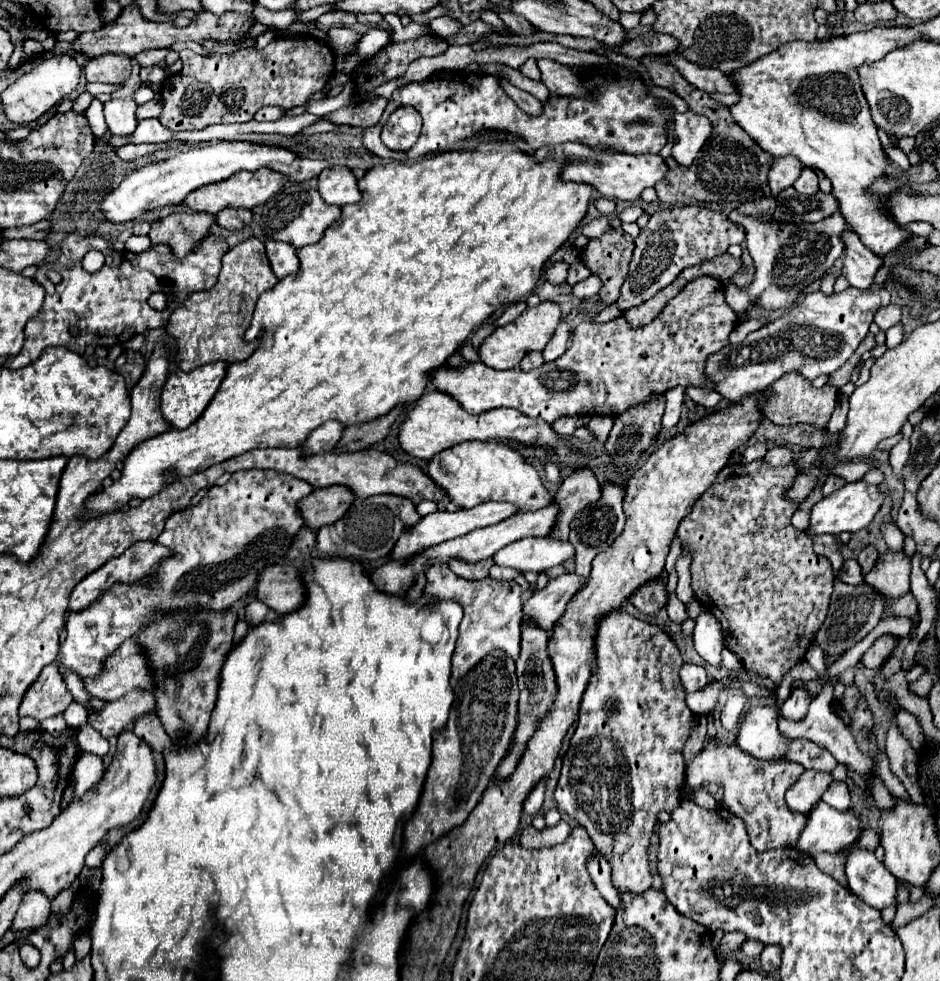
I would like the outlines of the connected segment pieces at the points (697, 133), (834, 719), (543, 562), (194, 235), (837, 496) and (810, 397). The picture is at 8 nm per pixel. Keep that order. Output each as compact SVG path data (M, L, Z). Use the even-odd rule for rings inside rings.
M673 110L674 116L674 146L672 146L672 158L680 166L690 166L694 158L698 156L700 148L712 134L712 124L706 116L684 112L678 114Z
M830 684L822 686L822 692L820 692L818 698L814 700L814 704L810 704L810 710L808 710L806 718L800 720L800 722L790 722L790 720L786 720L782 714L778 714L776 722L778 722L780 734L782 734L784 738L806 738L806 740L812 740L812 742L828 748L828 750L832 752L832 756L834 756L840 764L846 764L850 770L854 770L858 776L862 776L862 778L868 782L870 794L874 796L876 806L878 806L880 810L890 810L890 808L894 808L894 802L896 802L896 800L894 800L894 796L886 790L886 786L882 784L882 780L876 776L876 772L874 772L874 760L858 750L850 728L832 712L832 708L830 708L830 704L832 704L832 692L834 692L834 688L832 688Z
M552 536L544 538L524 538L508 544L494 554L498 566L510 566L518 572L542 572L552 566L564 564L574 558L574 548L570 542L556 540Z
M176 212L150 226L148 238L152 244L170 244L178 258L186 256L202 238L210 234L216 216L206 212Z
M864 480L850 482L844 488L836 490L834 494L826 496L824 500L820 500L812 508L808 536L814 536L814 534L834 534L834 536L838 536L840 532L858 532L872 522L872 518L876 516L876 512L880 510L880 506L884 502L884 498L886 498L886 494L874 484L868 484Z
M868 334L862 344L858 346L858 350L854 352L854 356L840 368L836 370L832 376L830 376L830 386L822 386L822 388L814 388L810 380L804 380L804 376L800 376L800 372L788 372L788 376L782 376L780 380L776 380L770 390L772 390L772 398L768 398L768 402L764 404L764 414L768 420L772 420L774 424L780 424L780 426L790 426L790 424L808 424L816 430L824 430L832 412L834 412L834 406L836 406L836 396L838 396L838 388L848 384L850 382L850 376L852 376L852 370L856 368L856 364L860 362L860 356L868 350L872 350L876 346L876 340L874 340L874 334Z

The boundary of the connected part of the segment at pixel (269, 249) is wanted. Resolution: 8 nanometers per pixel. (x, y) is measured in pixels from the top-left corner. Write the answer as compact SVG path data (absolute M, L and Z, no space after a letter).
M266 240L266 256L278 278L298 272L298 256L292 244L276 244L276 240Z

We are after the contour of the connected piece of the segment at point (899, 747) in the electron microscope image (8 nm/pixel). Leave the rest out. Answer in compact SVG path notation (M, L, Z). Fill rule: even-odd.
M896 724L890 726L886 738L886 754L890 760L890 770L898 776L898 780L908 790L914 804L924 804L924 796L920 796L920 788L916 788L916 772L918 772L918 752L912 750L910 742L900 734Z

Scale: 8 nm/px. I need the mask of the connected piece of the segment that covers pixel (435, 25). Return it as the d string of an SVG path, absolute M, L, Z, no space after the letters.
M442 16L432 20L429 26L437 36L446 38L456 34L462 27L462 24L448 16Z

